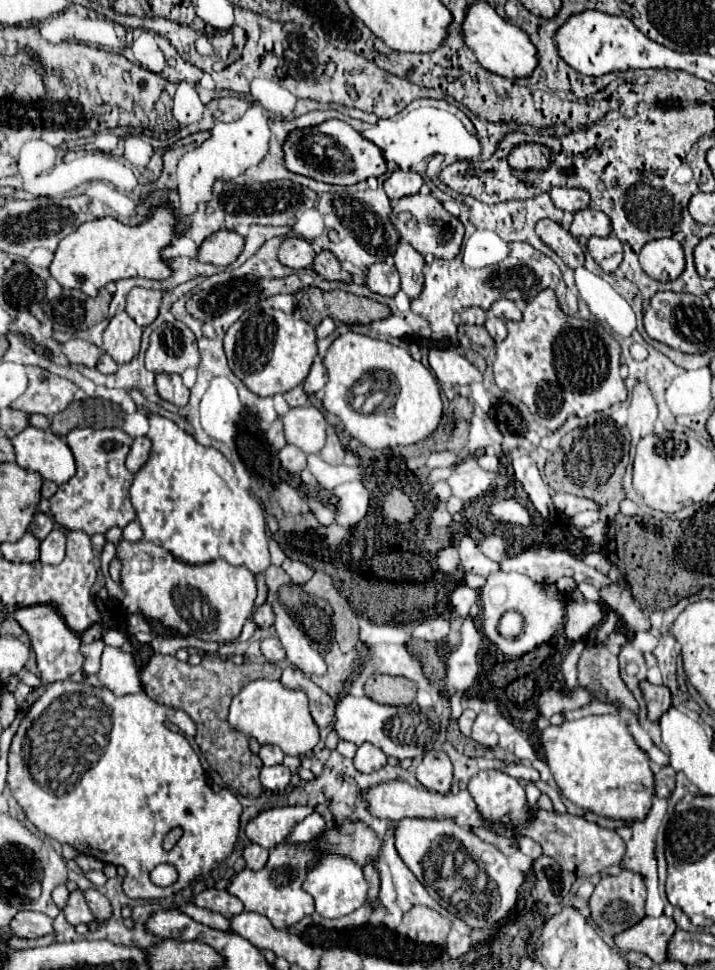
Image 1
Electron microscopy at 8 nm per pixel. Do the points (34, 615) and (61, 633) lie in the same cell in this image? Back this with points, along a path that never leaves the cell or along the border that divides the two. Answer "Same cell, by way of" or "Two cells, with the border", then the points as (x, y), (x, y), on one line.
Same cell, by way of (51, 615)

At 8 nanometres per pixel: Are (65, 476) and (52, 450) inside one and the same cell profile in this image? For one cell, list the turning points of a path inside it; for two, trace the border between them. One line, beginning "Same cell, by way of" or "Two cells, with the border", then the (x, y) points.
Same cell, by way of (64, 463)

